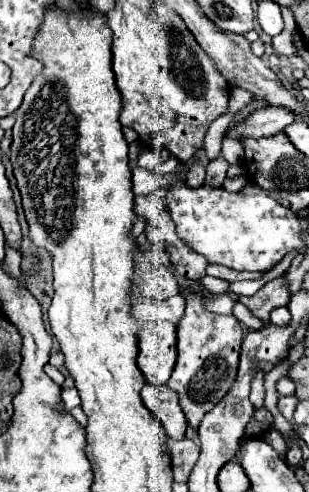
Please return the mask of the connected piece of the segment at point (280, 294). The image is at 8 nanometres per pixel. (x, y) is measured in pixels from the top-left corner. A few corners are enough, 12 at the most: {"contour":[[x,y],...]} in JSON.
{"contour":[[284,277],[266,283],[256,295],[240,297],[264,325],[270,311],[288,305]]}

